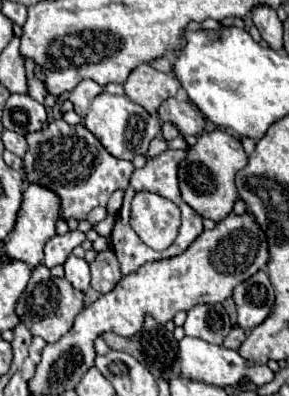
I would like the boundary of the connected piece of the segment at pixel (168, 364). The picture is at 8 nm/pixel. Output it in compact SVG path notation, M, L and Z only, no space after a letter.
M163 326L153 330L141 330L131 338L123 338L113 332L105 332L101 336L111 350L121 350L137 358L155 378L171 380L179 374L179 358L177 358L177 340Z

